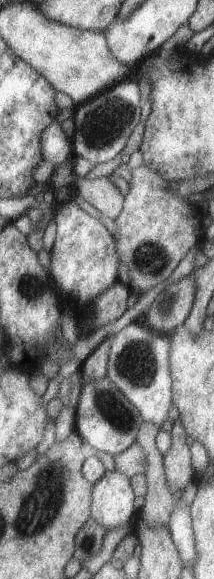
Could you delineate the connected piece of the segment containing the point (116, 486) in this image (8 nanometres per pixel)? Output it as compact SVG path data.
M106 471L93 485L91 515L107 531L131 525L136 513L130 478L120 471Z

